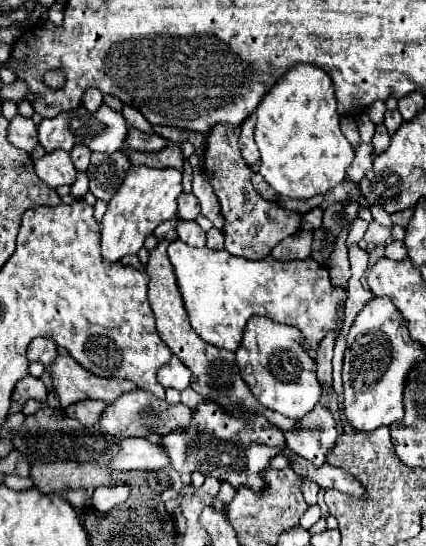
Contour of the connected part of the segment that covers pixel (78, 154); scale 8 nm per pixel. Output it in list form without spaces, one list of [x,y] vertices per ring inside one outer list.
[[[79,145],[79,147],[73,147],[73,151],[71,151],[71,159],[73,159],[73,165],[77,171],[85,171],[89,167],[89,157],[91,157],[89,147]]]

